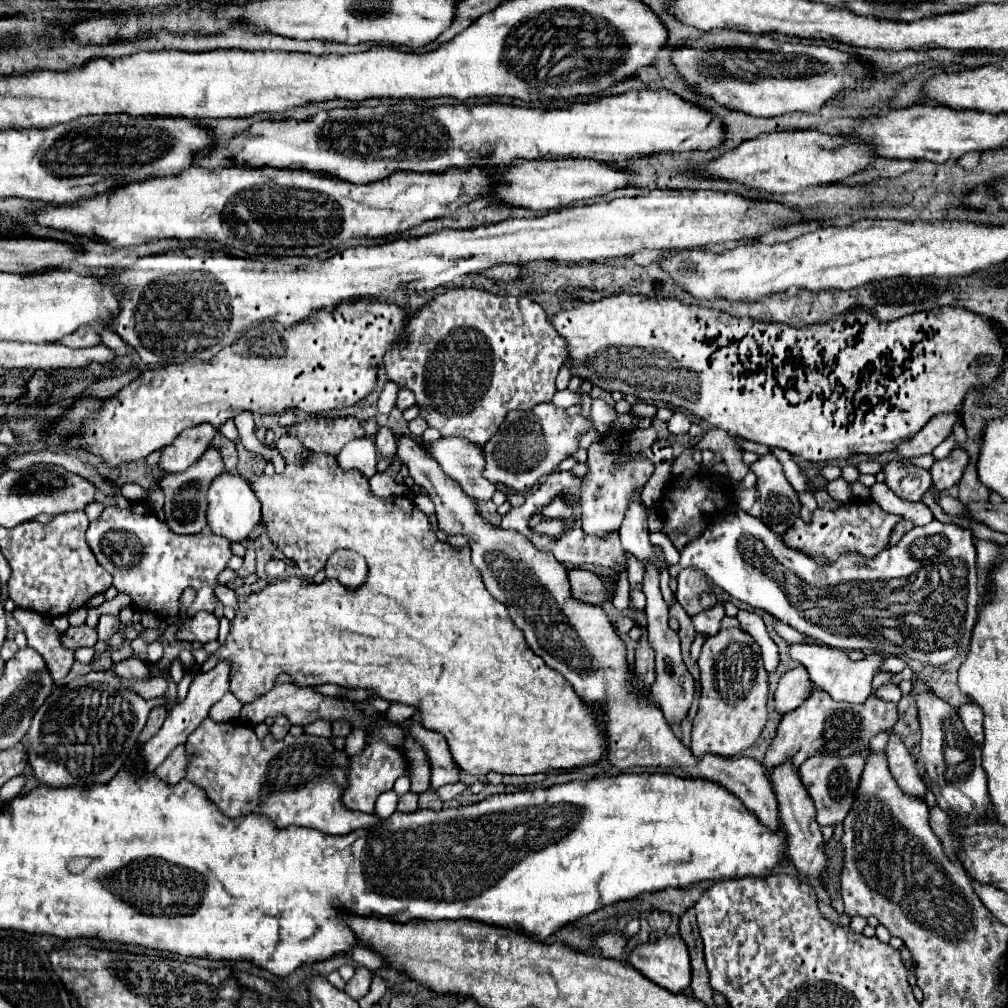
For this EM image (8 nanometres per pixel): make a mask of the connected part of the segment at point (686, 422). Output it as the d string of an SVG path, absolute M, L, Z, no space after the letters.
M675 412L673 418L667 422L667 428L673 434L687 434L689 426L691 426L691 420L685 414L681 414L681 412Z

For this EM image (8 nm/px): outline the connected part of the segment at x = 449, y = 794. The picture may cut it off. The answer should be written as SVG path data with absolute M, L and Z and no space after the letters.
M457 782L457 784L447 784L447 786L441 786L441 788L437 788L435 792L437 792L437 796L439 796L439 800L453 800L459 792L463 792L465 790L465 782Z

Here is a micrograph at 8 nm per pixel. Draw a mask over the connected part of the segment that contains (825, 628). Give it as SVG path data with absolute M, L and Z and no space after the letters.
M729 510L725 514L719 514L715 520L713 520L713 526L707 526L705 532L691 540L683 552L681 552L681 560L679 560L679 568L699 568L701 572L705 572L705 576L717 584L719 588L723 588L725 592L729 592L733 598L753 606L753 608L761 608L769 614L773 614L777 620L793 626L795 630L799 630L801 634L809 636L809 638L815 638L831 648L839 648L839 650L869 650L869 652L881 652L883 656L901 656L901 658L911 658L911 660L919 660L921 664L929 664L929 666L945 666L949 664L955 656L959 656L961 652L967 652L969 644L971 644L971 632L973 632L973 626L975 626L975 620L977 620L977 610L979 610L979 578L977 578L977 566L975 566L975 560L977 560L977 550L975 550L975 536L969 528L961 528L957 524L943 524L939 520L933 520L931 524L927 526L915 526L913 530L909 530L905 534L905 538L897 544L897 546L889 546L885 548L875 560L865 560L861 556L843 556L839 558L835 564L819 564L815 560L811 560L807 554L803 552L797 552L797 550L789 550L781 538L777 534L773 534L771 530L767 530L767 526L743 512L743 510Z

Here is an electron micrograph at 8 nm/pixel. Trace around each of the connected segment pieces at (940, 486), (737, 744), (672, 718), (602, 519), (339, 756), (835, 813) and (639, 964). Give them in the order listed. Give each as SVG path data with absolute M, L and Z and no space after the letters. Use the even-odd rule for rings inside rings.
M963 448L953 450L945 460L935 460L933 464L933 486L937 492L949 490L961 480L963 470L969 464L969 456Z
M729 628L705 640L697 664L701 668L701 700L689 748L695 756L705 752L737 756L761 736L767 722L769 686L761 648L745 630Z
M653 562L645 564L645 576L643 576L643 594L647 596L647 606L645 606L645 614L647 614L647 632L649 632L649 644L655 650L655 682L651 686L651 694L655 698L655 702L661 706L663 716L669 724L679 724L685 716L687 710L693 704L693 696L695 696L695 682L693 676L687 672L683 658L681 658L681 648L679 648L679 636L677 632L673 632L667 624L667 604L661 596L659 590L659 570L655 568Z
M593 444L589 448L589 458L587 458L587 464L589 464L589 472L585 474L585 482L583 482L583 492L581 492L581 512L583 512L583 530L587 534L597 534L597 536L603 536L607 534L609 530L619 530L621 526L621 520L625 516L625 510L627 510L627 502L629 502L629 496L633 494L635 488L643 488L645 482L649 480L649 476L653 474L653 464L645 458L641 458L641 454L635 454L627 448L623 450L617 450L617 452L605 452L601 448L601 444ZM615 458L633 458L627 466L623 468L615 468L613 462Z
M205 718L203 724L189 736L187 754L189 754L189 766L187 766L187 780L197 784L205 790L207 798L217 804L217 808L229 816L267 816L275 828L283 830L289 826L305 826L315 828L329 836L341 836L351 834L359 828L375 828L381 824L381 818L377 814L365 814L345 808L343 804L343 792L347 788L349 780L349 756L345 750L337 750L331 742L331 738L323 736L285 736L283 740L275 740L271 734L267 734L263 740L259 740L251 726L239 724L239 722L223 722L215 724L213 720Z
M813 756L807 762L799 766L801 782L805 784L809 796L815 802L817 808L817 822L819 826L833 826L845 820L845 814L851 810L851 804L855 802L855 792L859 788L859 780L865 768L865 756Z
M661 936L655 944L635 946L631 966L673 994L685 992L691 984L689 950L679 936Z

